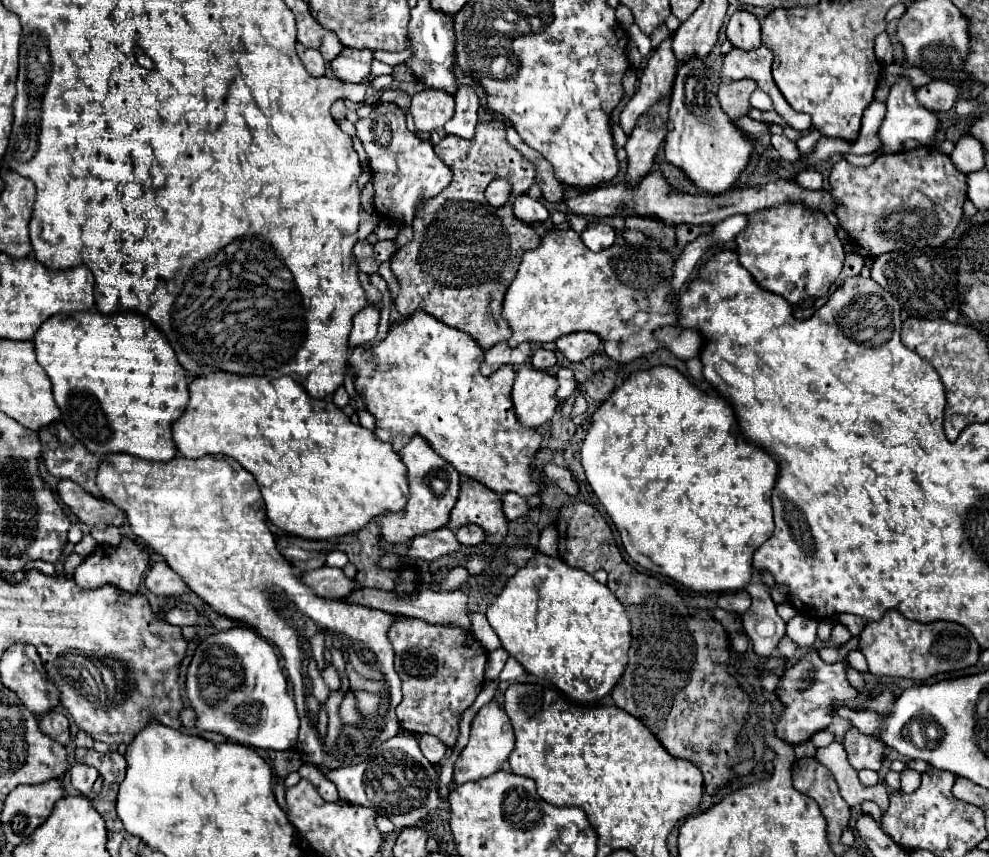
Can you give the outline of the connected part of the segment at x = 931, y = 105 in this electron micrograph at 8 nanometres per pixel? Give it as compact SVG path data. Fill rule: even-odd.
M932 81L924 87L916 89L916 99L920 105L928 107L930 111L950 111L958 95L958 87L946 81Z

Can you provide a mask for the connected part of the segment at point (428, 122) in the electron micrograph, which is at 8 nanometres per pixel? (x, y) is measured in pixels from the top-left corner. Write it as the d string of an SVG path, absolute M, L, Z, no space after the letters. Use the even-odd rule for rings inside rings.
M426 89L412 97L410 113L416 123L416 131L432 133L442 129L454 115L454 97L440 89Z

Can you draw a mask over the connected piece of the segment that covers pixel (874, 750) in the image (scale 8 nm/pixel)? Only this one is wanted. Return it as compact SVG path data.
M852 727L844 735L844 749L848 751L848 761L856 771L860 769L880 771L884 751L886 751L886 745L882 743L882 739L864 735L856 727Z

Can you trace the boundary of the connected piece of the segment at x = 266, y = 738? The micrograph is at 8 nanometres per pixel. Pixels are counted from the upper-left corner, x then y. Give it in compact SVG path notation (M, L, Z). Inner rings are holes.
M232 627L206 637L198 645L186 677L186 693L198 715L198 723L196 729L182 727L184 733L216 731L236 743L258 749L284 751L294 747L300 719L294 699L288 695L280 659L274 645L250 627Z

